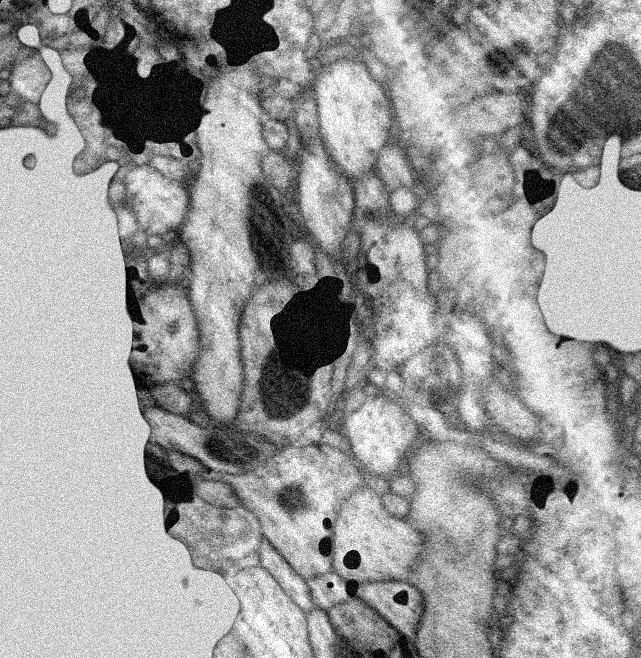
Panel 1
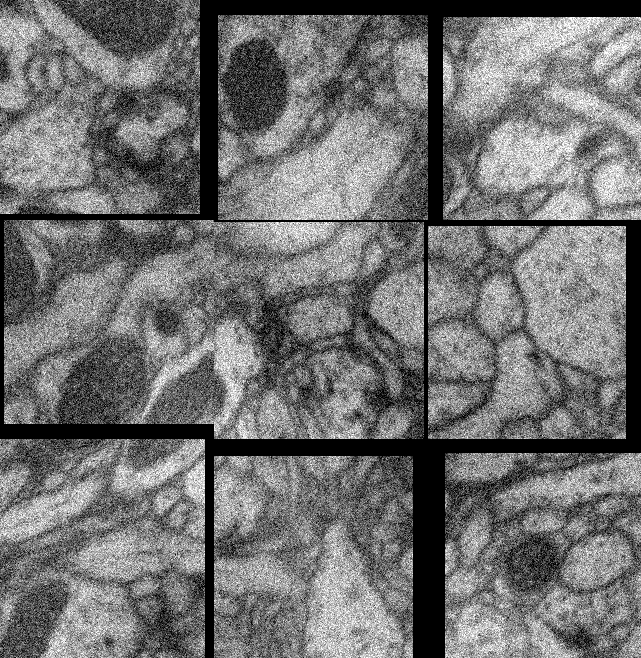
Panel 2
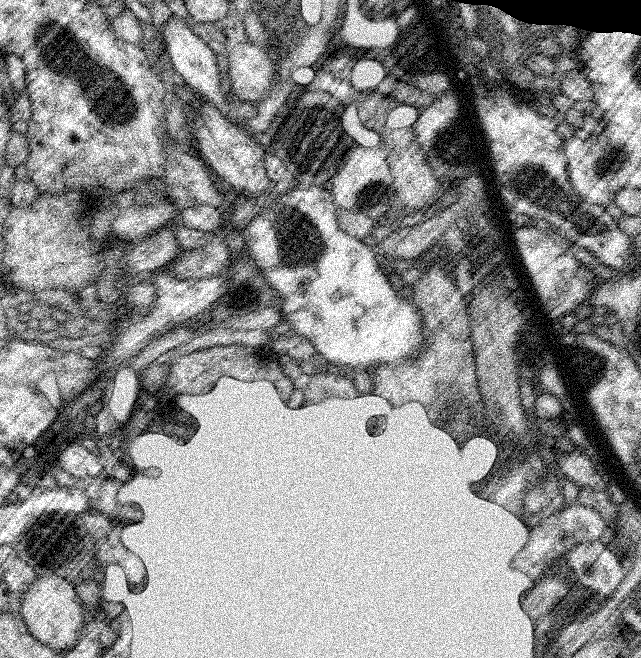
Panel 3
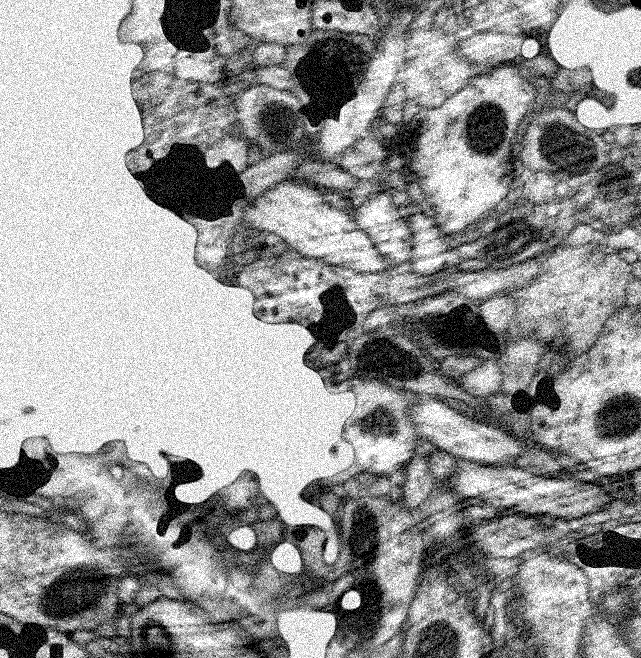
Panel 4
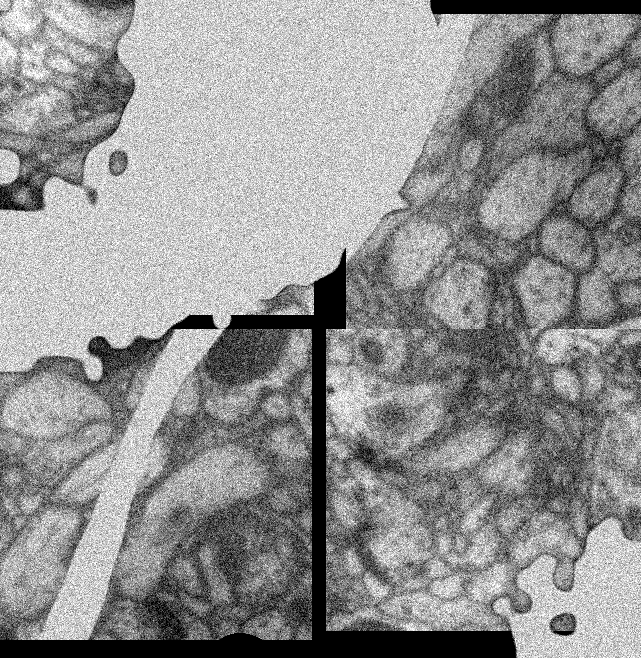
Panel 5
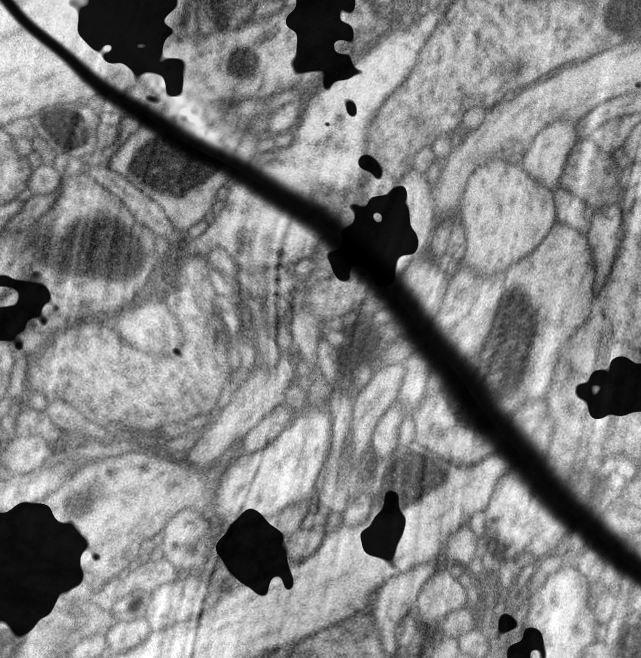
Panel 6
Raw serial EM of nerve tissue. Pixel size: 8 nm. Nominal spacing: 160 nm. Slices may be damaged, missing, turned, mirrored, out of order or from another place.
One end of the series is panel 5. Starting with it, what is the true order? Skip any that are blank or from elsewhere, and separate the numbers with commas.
5, 2, 3, 4, 1, 6

